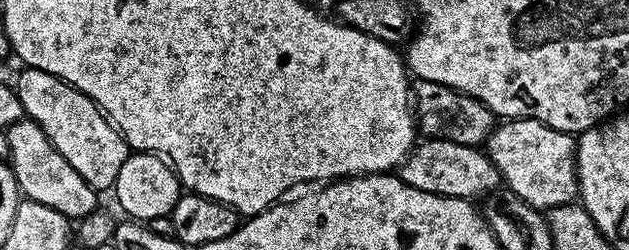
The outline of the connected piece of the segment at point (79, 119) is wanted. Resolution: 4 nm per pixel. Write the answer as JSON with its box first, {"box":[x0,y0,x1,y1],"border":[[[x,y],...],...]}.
{"box":[16,67,132,193],"border":[[[35,67],[22,69],[16,90],[25,118],[44,129],[48,141],[52,141],[60,157],[64,157],[64,161],[68,161],[68,165],[72,165],[72,169],[84,177],[89,187],[99,193],[109,192],[120,173],[120,165],[124,165],[132,149],[96,104],[72,85]]]}

